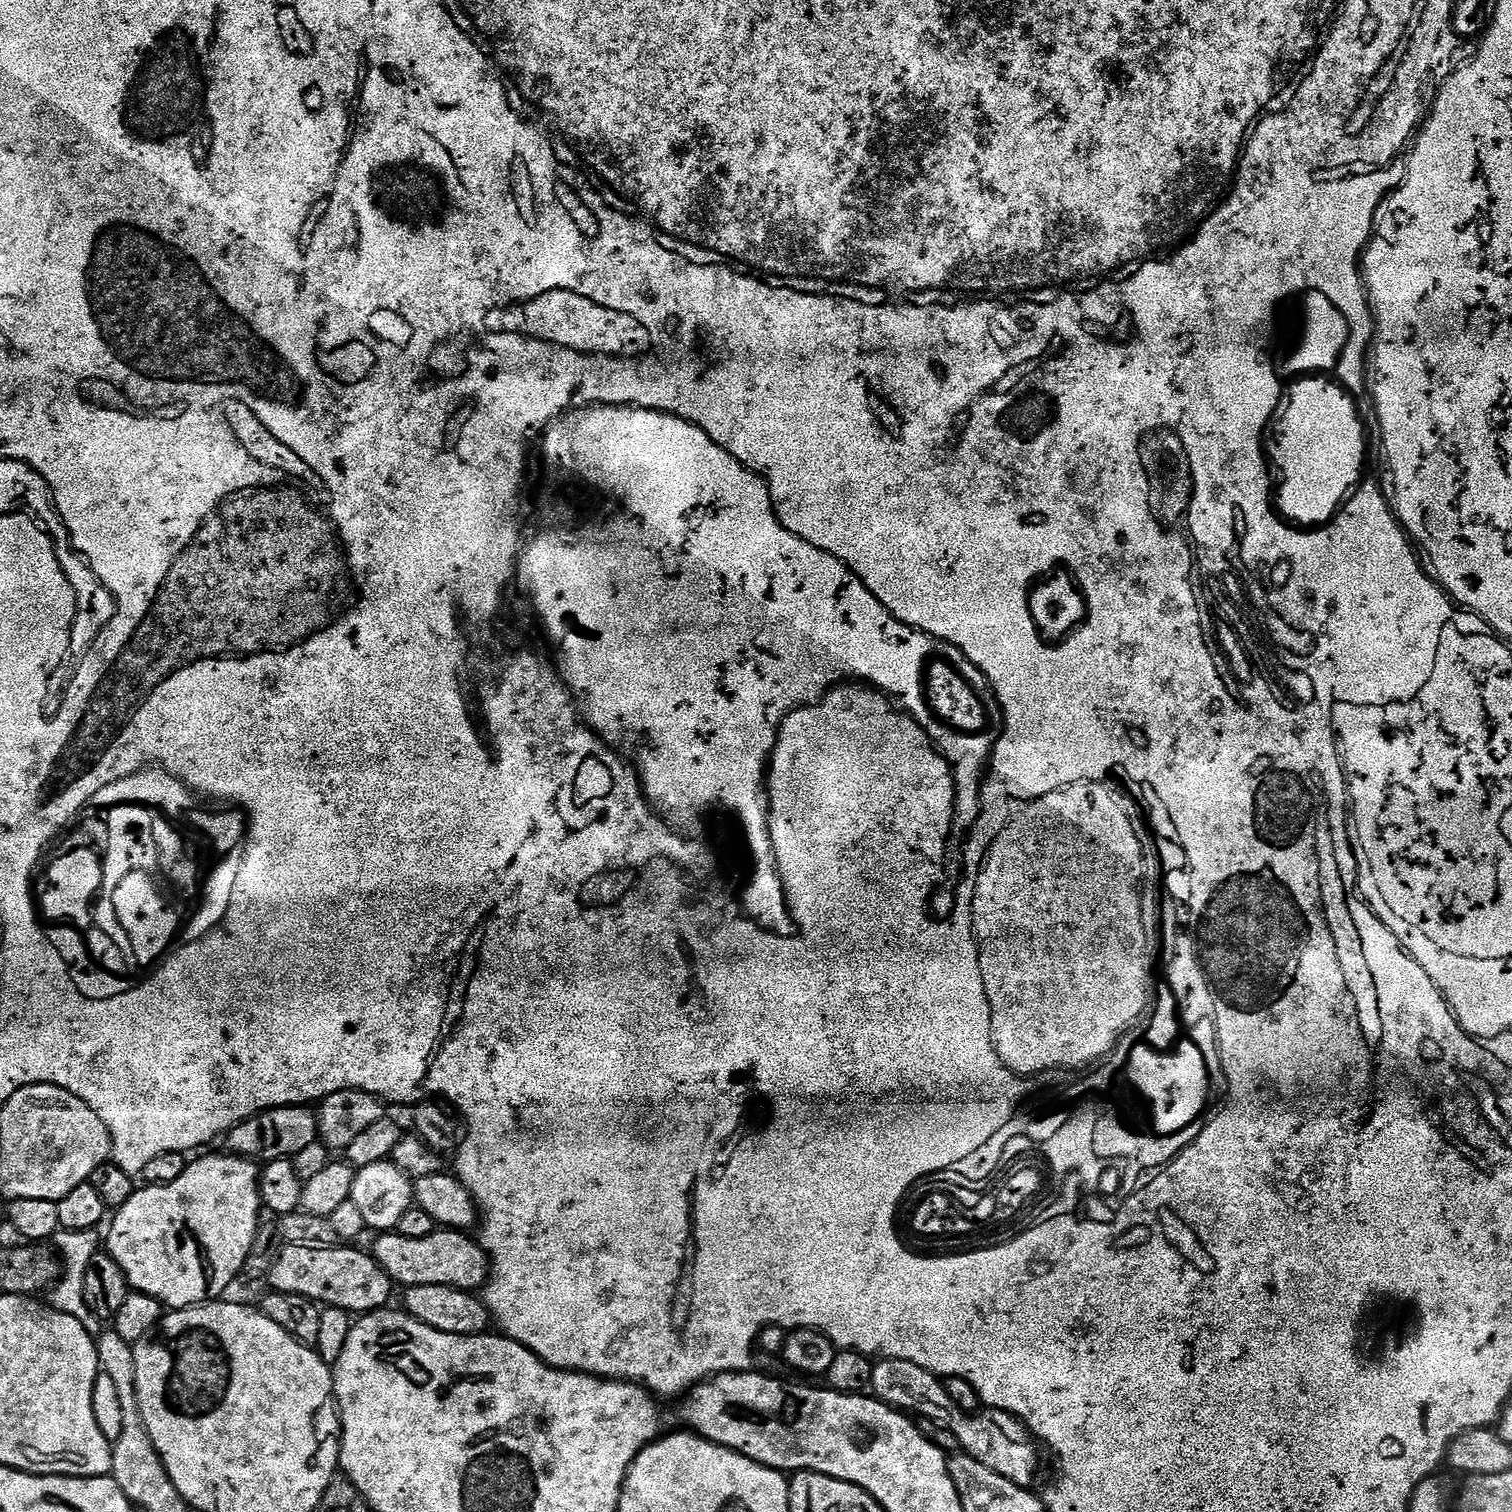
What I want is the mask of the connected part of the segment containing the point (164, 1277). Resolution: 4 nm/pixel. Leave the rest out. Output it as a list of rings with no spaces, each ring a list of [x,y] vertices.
[[[223,1154],[224,1156],[204,1156],[201,1160],[193,1159],[188,1165],[188,1169],[182,1174],[182,1178],[174,1178],[174,1182],[169,1184],[148,1184],[147,1186],[137,1187],[136,1193],[122,1205],[121,1208],[115,1209],[116,1216],[107,1225],[108,1228],[108,1245],[106,1251],[108,1255],[122,1266],[122,1274],[126,1274],[129,1285],[137,1292],[150,1294],[155,1300],[160,1301],[168,1310],[179,1310],[181,1308],[194,1308],[205,1301],[216,1302],[221,1299],[220,1296],[232,1284],[232,1279],[243,1273],[244,1263],[250,1254],[250,1246],[256,1237],[256,1229],[262,1223],[262,1205],[260,1202],[260,1173],[259,1167],[255,1168],[251,1159],[245,1158],[240,1154]]]

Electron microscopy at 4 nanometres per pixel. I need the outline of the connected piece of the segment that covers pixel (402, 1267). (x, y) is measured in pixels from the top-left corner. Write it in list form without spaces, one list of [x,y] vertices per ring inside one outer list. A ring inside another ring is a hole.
[[[437,1230],[426,1238],[406,1238],[399,1234],[380,1234],[375,1238],[376,1261],[400,1286],[454,1286],[480,1290],[489,1283],[490,1261],[484,1248],[471,1235],[460,1230]]]

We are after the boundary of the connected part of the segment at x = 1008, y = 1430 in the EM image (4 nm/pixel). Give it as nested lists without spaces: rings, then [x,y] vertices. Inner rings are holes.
[[[877,1359],[872,1366],[872,1387],[870,1392],[875,1399],[882,1400],[885,1404],[897,1410],[907,1410],[909,1413],[916,1412],[917,1417],[925,1416],[948,1427],[957,1435],[959,1447],[967,1455],[973,1456],[988,1472],[996,1472],[1002,1478],[1013,1480],[1022,1489],[1028,1490],[1033,1487],[1031,1484],[1036,1480],[1036,1448],[1038,1449],[1038,1444],[1027,1426],[1016,1416],[1012,1416],[1009,1412],[1003,1412],[998,1408],[984,1408],[974,1413],[963,1412],[950,1398],[950,1394],[946,1394],[941,1377],[936,1376],[933,1372],[922,1370],[920,1364],[915,1364],[909,1360]]]

